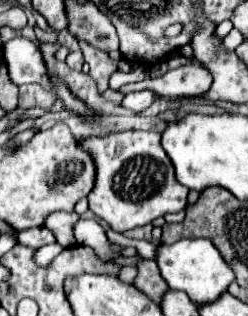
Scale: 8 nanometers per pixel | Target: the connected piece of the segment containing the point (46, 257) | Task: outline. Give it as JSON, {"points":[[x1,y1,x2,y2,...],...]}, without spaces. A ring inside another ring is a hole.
{"points":[[54,242,54,244,46,244,46,246,42,246,42,248,38,248,38,252,36,252,36,262,40,264,40,266,48,266,58,254,60,254,64,250,58,242]]}

